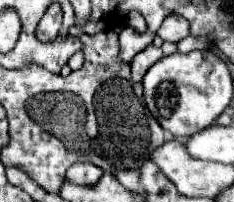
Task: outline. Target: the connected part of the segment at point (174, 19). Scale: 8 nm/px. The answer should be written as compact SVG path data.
M167 16L157 32L159 38L163 38L165 42L179 42L185 36L189 36L189 22L181 16Z

